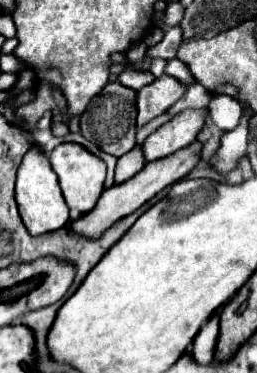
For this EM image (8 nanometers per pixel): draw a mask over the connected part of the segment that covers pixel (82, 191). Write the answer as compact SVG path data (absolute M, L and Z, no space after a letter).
M65 142L65 144L59 144L51 156L51 166L55 170L55 174L59 176L59 184L61 184L61 190L63 194L67 196L67 206L71 210L71 214L85 214L85 212L91 212L103 192L103 182L105 182L105 172L107 172L107 166L105 162L91 154L87 148L83 148L81 144L73 144L73 142Z

